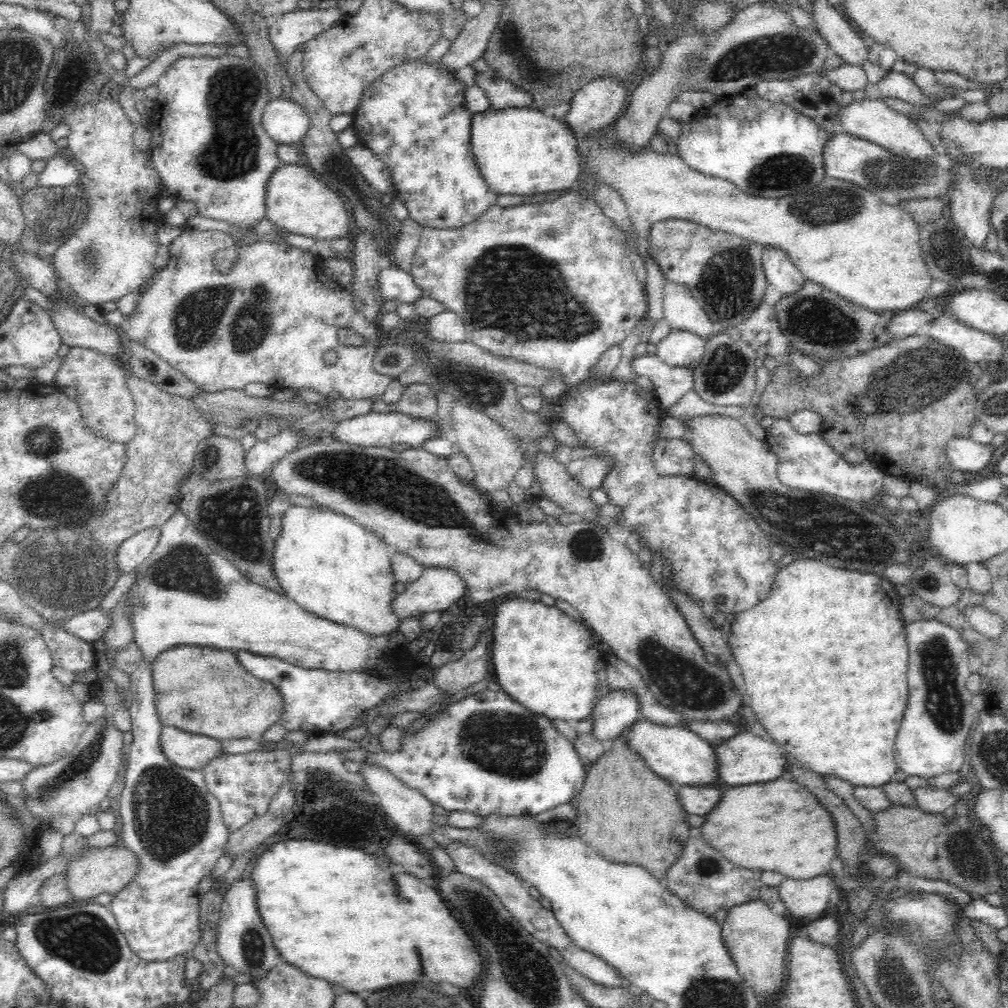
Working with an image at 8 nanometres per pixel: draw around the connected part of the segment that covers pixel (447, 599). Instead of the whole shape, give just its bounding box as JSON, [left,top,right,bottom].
[390,568,466,621]

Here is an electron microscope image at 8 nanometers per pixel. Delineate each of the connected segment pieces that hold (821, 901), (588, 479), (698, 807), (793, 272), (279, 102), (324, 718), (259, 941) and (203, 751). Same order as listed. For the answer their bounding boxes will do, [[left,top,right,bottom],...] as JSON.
[[777,874,838,920],[566,456,611,491],[675,785,722,816],[763,247,806,294],[262,96,311,145],[234,651,399,734],[216,878,282,982],[160,726,222,770]]

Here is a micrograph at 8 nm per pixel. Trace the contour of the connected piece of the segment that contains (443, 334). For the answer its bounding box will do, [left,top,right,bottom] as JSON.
[428,309,467,343]

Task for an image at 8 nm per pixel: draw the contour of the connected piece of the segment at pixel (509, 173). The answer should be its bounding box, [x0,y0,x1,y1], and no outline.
[470,72,581,196]

